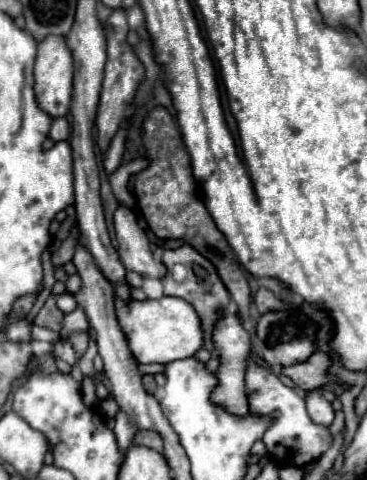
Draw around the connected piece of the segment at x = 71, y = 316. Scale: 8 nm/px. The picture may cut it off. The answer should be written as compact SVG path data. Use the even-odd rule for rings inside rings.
M78 306L75 311L64 316L64 322L60 331L61 338L67 338L69 334L78 331L88 331L89 322L84 311Z

